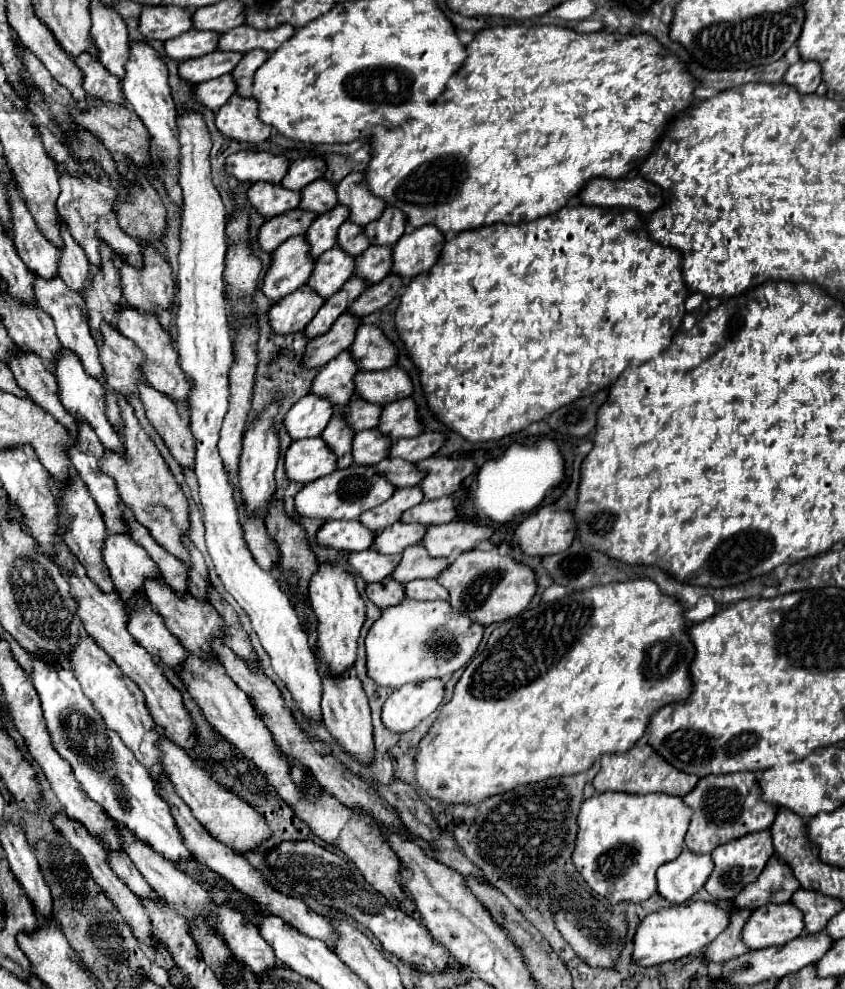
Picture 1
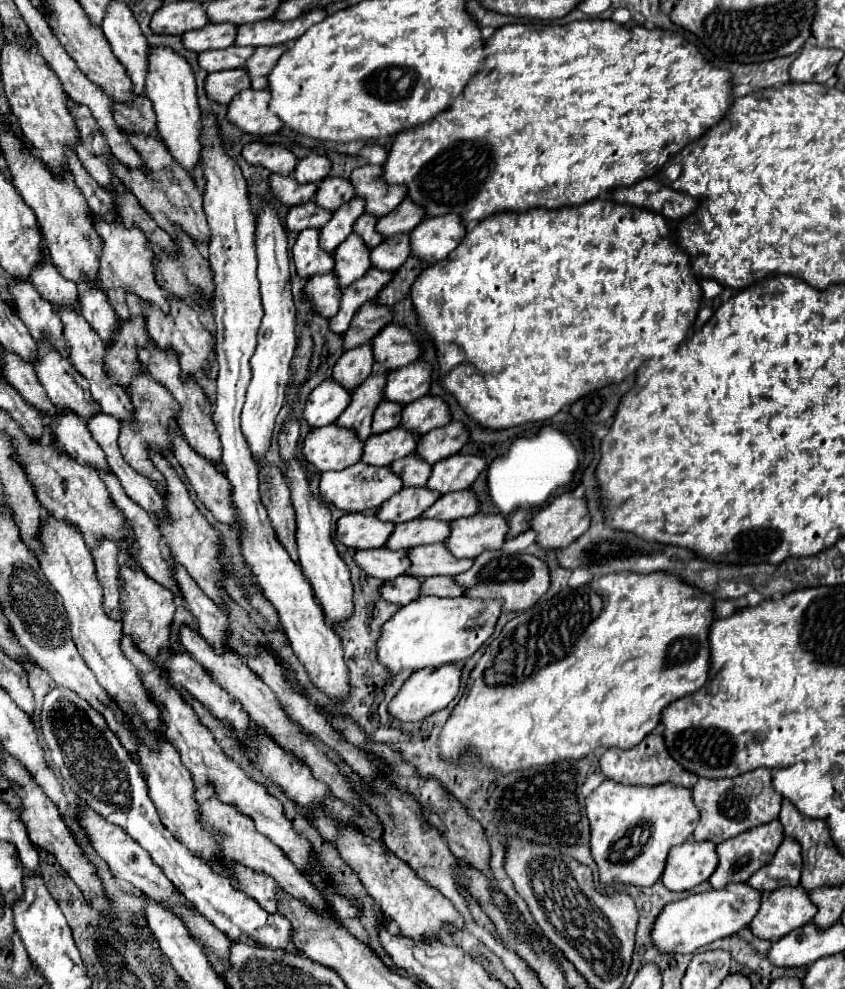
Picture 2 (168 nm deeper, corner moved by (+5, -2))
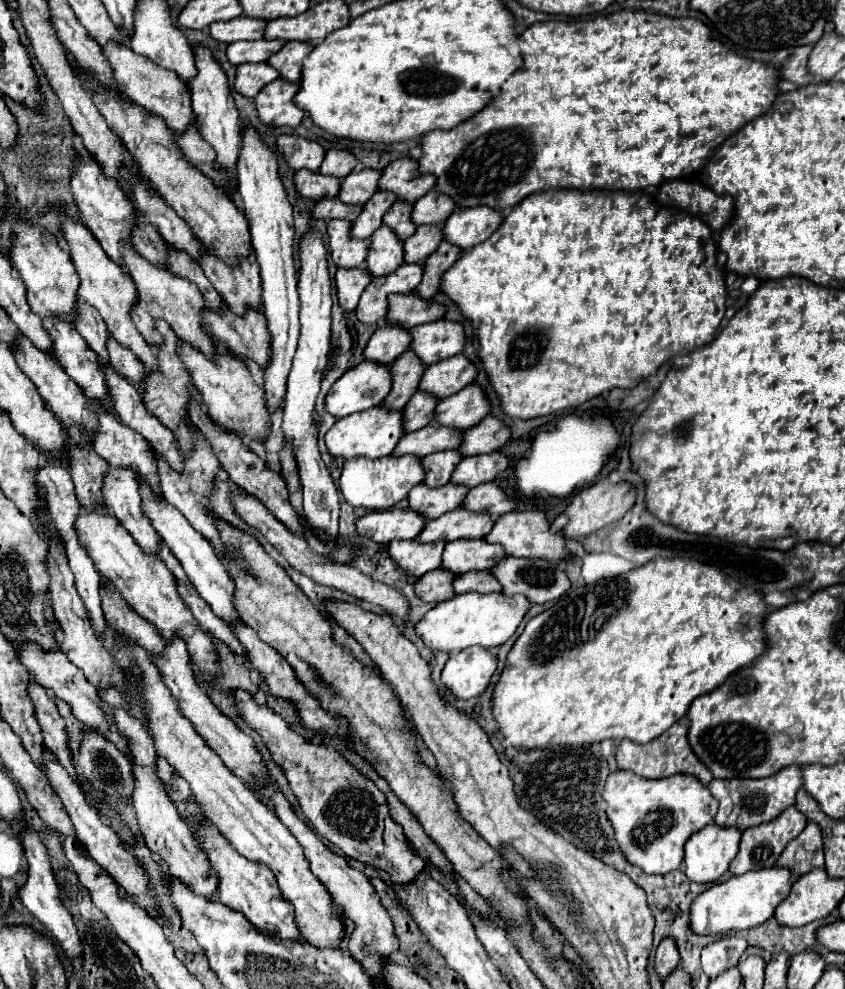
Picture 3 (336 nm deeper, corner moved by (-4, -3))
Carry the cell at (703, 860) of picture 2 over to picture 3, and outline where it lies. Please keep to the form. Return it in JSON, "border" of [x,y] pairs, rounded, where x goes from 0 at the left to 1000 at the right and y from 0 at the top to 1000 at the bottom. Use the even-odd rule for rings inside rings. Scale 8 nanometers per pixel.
{"border":[[[839,833],[811,853],[811,884],[820,892],[851,890],[875,859],[877,839],[870,835]]]}

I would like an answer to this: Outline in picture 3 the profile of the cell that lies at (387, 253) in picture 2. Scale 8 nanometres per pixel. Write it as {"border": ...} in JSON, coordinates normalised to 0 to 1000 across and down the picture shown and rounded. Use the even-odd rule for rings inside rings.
{"border":[[[524,226],[496,229],[493,235],[479,243],[479,265],[501,265],[524,245]]]}

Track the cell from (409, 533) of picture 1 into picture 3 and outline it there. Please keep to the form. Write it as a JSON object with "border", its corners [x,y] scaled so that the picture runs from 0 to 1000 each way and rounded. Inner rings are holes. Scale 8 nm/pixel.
{"border":[[[541,514],[515,526],[508,526],[496,540],[496,548],[536,548],[543,544],[572,544],[581,538],[586,526],[581,520],[564,520],[553,514]]]}

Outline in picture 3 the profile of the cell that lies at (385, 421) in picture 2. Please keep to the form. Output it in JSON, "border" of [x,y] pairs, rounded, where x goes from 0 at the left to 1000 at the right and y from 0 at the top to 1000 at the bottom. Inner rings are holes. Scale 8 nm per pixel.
{"border":[[[491,396],[489,402],[484,404],[484,408],[479,411],[479,421],[477,421],[477,429],[482,437],[491,437],[505,429],[510,429],[512,419],[515,419],[515,411],[517,411],[517,402],[512,402],[508,396]]]}

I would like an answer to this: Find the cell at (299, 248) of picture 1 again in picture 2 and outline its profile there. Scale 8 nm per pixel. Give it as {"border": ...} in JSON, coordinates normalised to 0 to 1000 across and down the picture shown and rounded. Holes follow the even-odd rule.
{"border":[[[360,232],[353,236],[353,242],[346,252],[346,262],[350,268],[350,278],[364,282],[376,276],[388,276],[395,270],[395,260],[388,254],[376,250],[376,234]]]}

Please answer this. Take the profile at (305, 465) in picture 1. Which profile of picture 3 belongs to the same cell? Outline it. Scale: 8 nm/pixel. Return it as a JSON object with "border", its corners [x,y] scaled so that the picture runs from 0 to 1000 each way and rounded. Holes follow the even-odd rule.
{"border":[[[449,408],[444,413],[401,423],[394,429],[394,433],[387,437],[385,447],[387,447],[389,457],[394,461],[404,461],[406,465],[413,465],[413,463],[420,463],[420,461],[451,463],[451,461],[458,461],[467,455],[467,451],[470,451],[470,447],[475,445],[477,439],[479,439],[477,415],[465,415],[465,413],[458,413],[456,408]]]}

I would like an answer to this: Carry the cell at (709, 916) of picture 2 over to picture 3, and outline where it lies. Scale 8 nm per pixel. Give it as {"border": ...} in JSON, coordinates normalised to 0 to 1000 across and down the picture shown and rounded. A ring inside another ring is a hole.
{"border":[[[922,876],[865,886],[860,892],[844,894],[822,908],[818,916],[818,940],[825,944],[858,944],[865,940],[893,938],[917,924],[917,918],[934,906],[936,896],[936,880]]]}

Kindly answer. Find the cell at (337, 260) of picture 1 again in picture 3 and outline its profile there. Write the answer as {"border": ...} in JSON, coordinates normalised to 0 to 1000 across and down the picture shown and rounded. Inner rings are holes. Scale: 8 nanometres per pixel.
{"border":[[[451,229],[441,237],[441,247],[434,259],[434,273],[441,279],[458,279],[479,265],[477,257],[477,245],[472,239],[467,239],[465,231]]]}

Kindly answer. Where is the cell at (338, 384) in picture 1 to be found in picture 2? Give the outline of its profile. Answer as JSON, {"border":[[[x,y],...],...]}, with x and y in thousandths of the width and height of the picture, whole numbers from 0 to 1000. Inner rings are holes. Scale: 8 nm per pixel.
{"border":[[[436,347],[428,351],[419,351],[402,359],[402,363],[395,369],[393,383],[405,391],[409,391],[412,395],[417,395],[428,385],[433,385],[433,381],[438,381],[440,369],[443,369],[440,351]]]}

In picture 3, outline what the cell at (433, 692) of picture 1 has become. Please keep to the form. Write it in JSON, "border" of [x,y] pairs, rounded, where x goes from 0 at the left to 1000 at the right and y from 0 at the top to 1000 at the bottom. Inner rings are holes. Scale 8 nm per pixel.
{"border":[[[557,653],[548,659],[534,661],[524,675],[522,690],[527,690],[541,706],[562,706],[574,700],[586,677],[588,663],[576,655]]]}

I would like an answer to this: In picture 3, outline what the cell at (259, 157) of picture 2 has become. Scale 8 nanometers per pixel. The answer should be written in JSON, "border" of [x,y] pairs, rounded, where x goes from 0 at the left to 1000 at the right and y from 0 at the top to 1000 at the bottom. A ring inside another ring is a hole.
{"border":[[[330,138],[328,142],[328,152],[337,158],[340,166],[347,172],[366,170],[366,172],[378,172],[382,160],[385,160],[385,150],[366,140],[359,138]]]}

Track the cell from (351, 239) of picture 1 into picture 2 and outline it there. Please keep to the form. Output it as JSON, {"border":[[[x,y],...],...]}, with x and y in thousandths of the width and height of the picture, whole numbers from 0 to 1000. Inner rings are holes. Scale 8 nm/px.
{"border":[[[426,217],[424,221],[421,221],[421,225],[419,225],[419,230],[417,230],[417,234],[421,236],[421,238],[426,238],[428,240],[428,244],[433,246],[433,250],[438,250],[438,252],[443,252],[450,244],[452,244],[452,238],[450,236],[445,236],[445,232],[443,232],[443,228],[445,228],[445,219],[443,217]]]}

